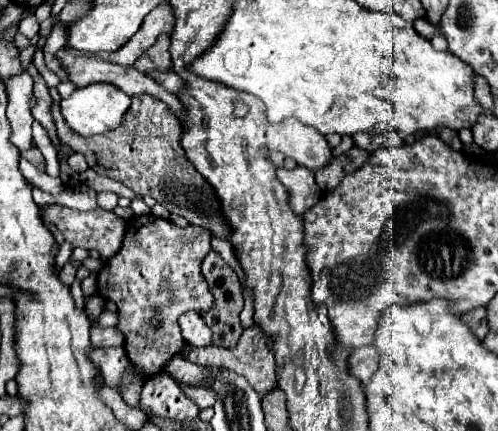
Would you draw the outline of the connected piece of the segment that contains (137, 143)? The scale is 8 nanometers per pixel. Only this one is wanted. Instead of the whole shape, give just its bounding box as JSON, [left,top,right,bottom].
[50,94,230,240]

